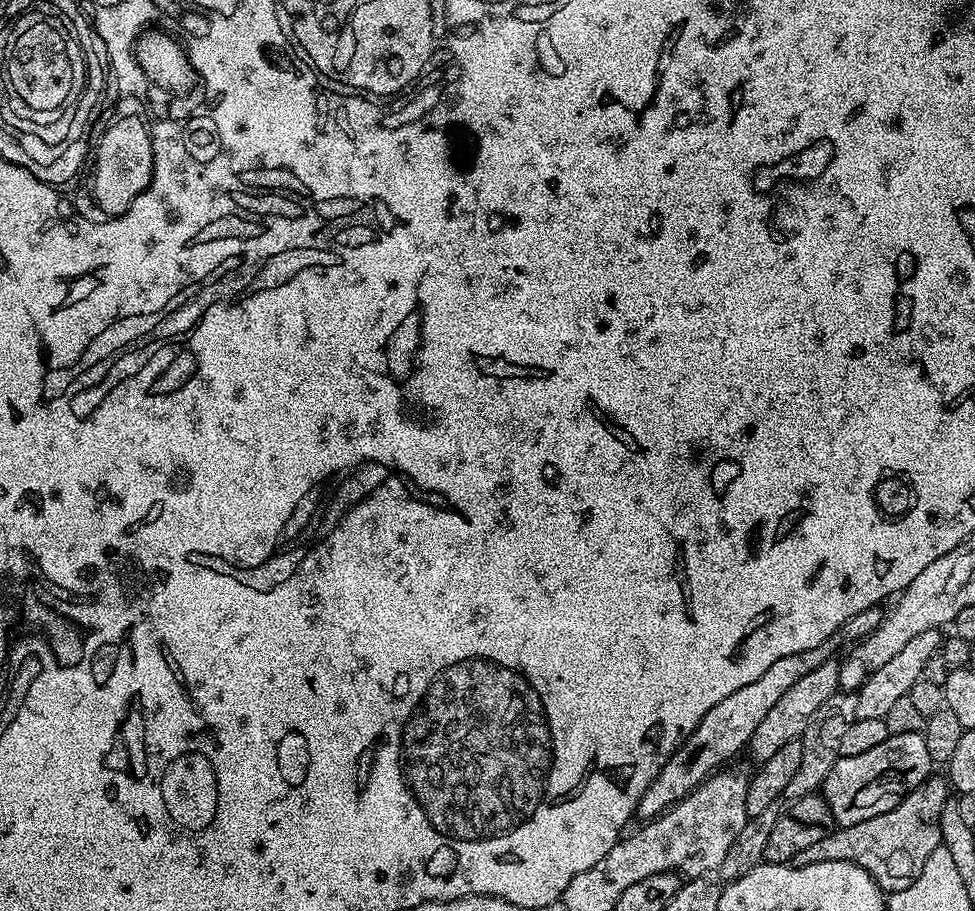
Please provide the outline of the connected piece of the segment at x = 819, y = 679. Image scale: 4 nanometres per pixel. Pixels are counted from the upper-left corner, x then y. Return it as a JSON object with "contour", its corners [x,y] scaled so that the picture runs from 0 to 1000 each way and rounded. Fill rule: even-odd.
{"contour":[[[857,722],[843,727],[843,731],[837,732],[819,749],[814,749],[814,753],[810,753],[810,757],[806,757],[806,762],[802,762],[802,766],[798,766],[798,772],[792,776],[790,784],[786,784],[786,788],[782,788],[777,801],[773,801],[771,812],[766,819],[766,824],[771,825],[776,840],[784,839],[786,832],[791,832],[800,820],[806,819],[806,814],[821,811],[825,807],[831,788],[835,788],[835,779],[839,779],[839,775],[843,775],[843,771],[847,771],[847,766],[863,759],[862,730],[863,726]]]}

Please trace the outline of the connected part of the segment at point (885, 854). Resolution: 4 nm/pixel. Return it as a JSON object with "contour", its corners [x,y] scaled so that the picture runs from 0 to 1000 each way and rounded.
{"contour":[[[953,850],[937,868],[925,876],[925,880],[921,880],[921,885],[917,885],[917,889],[888,898],[888,902],[876,902],[876,907],[854,909],[843,924],[816,940],[816,952],[831,951],[835,946],[872,946],[888,955],[908,980],[929,977],[929,973],[946,959],[950,942],[965,930],[964,903],[966,889],[974,881],[974,857],[971,851],[960,851]]]}

